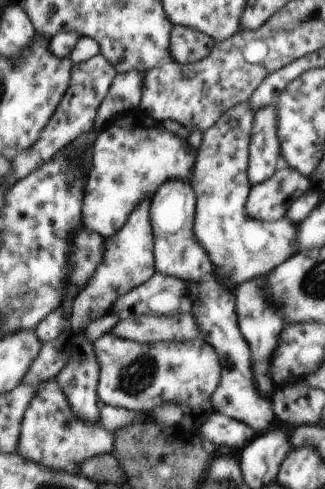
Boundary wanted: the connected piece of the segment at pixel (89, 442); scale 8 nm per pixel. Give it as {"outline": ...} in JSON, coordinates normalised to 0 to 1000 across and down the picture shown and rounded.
{"outline":[[[166,773],[114,789],[108,812],[74,830],[71,851],[52,926],[71,939],[108,943],[163,965],[246,967],[249,947],[292,930],[338,926],[345,910],[354,910],[351,883],[323,877],[311,865],[268,869],[268,861],[231,853],[194,796],[175,787]]]}

